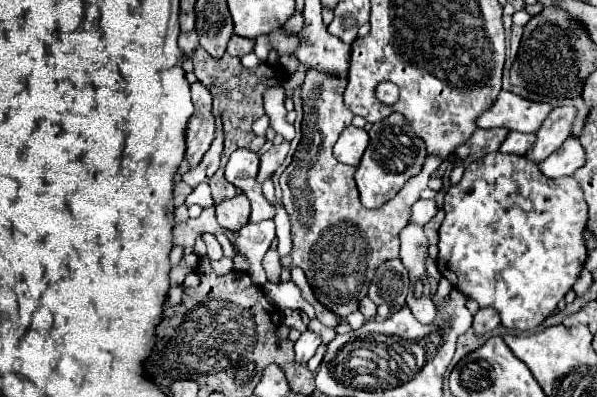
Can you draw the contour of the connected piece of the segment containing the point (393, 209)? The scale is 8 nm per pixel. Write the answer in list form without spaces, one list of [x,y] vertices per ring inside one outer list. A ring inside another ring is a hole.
[[[309,70],[307,76],[305,76],[305,82],[301,86],[301,92],[303,92],[303,110],[305,110],[303,138],[301,138],[297,150],[295,150],[293,162],[289,164],[289,168],[279,178],[281,190],[283,190],[281,200],[283,200],[283,206],[289,212],[291,236],[293,236],[293,250],[291,250],[289,256],[281,258],[281,264],[287,266],[287,268],[291,268],[291,266],[303,268],[315,298],[327,310],[331,310],[333,314],[337,314],[339,318],[345,320],[351,312],[359,310],[359,300],[367,296],[367,290],[369,290],[369,284],[375,276],[375,270],[385,260],[399,258],[399,248],[401,248],[399,232],[407,226],[409,206],[413,206],[419,200],[421,190],[427,188],[429,176],[439,168],[439,164],[443,160],[439,156],[429,156],[421,174],[417,174],[413,180],[407,180],[405,188],[401,188],[395,198],[389,200],[389,204],[383,204],[381,208],[369,210],[359,202],[359,192],[357,192],[357,186],[353,182],[355,168],[337,162],[335,156],[331,154],[333,144],[337,142],[339,134],[353,120],[353,112],[349,112],[349,108],[345,108],[345,104],[343,104],[343,78],[329,76],[329,74],[317,72],[317,70]]]

